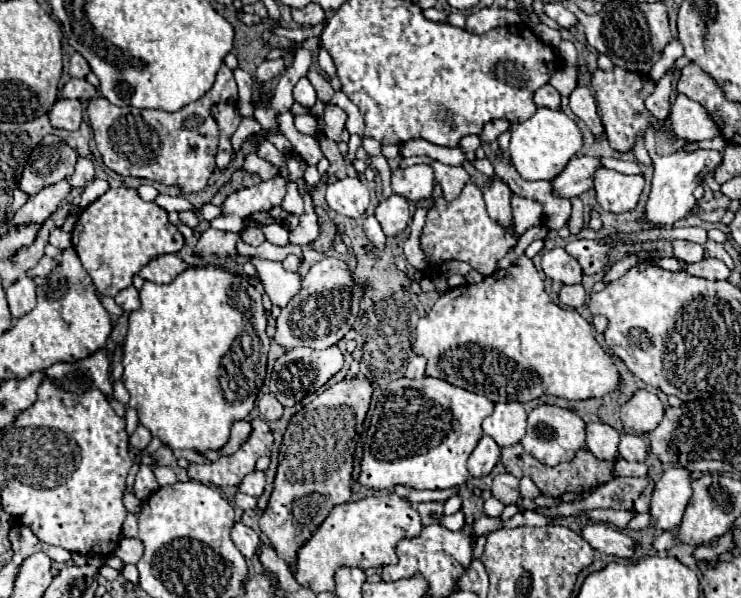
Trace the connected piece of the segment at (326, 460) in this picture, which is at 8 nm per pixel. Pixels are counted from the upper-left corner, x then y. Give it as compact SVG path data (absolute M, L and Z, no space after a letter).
M366 377L344 379L304 406L292 419L280 447L280 465L274 491L260 519L262 533L268 535L276 553L292 565L296 549L326 519L334 505L350 501L350 473L354 447L370 405L372 385Z

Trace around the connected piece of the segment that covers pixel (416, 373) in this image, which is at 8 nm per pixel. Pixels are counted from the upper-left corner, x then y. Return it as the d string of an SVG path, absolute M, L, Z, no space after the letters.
M414 357L408 367L406 367L406 377L410 379L422 379L424 377L424 369L426 369L426 359L424 357Z

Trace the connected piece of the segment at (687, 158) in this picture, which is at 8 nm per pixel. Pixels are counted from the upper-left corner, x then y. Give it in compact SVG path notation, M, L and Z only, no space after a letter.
M649 127L646 130L644 141L645 147L653 161L654 166L654 179L652 179L652 191L650 191L650 199L646 203L646 219L650 223L656 223L656 225L672 225L676 223L678 219L686 217L694 205L696 205L696 199L692 195L692 191L704 181L706 173L716 169L722 161L722 155L718 151L712 151L712 149L696 149L696 151L676 151L672 155L666 155L666 157L659 157L655 154L653 149L653 138L655 138L656 132L654 128Z

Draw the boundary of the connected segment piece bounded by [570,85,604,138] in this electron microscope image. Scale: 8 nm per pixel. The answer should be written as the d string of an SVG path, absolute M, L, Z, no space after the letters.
M578 85L574 93L570 95L570 109L574 115L578 115L586 127L598 138L604 133L604 127L598 113L596 113L596 101L592 97L592 91L584 85Z

